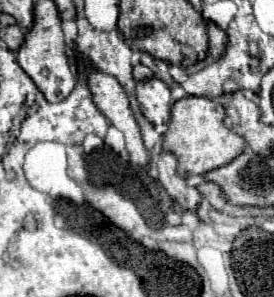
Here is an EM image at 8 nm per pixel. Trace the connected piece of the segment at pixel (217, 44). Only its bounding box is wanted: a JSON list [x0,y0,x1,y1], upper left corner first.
[204,24,226,64]

